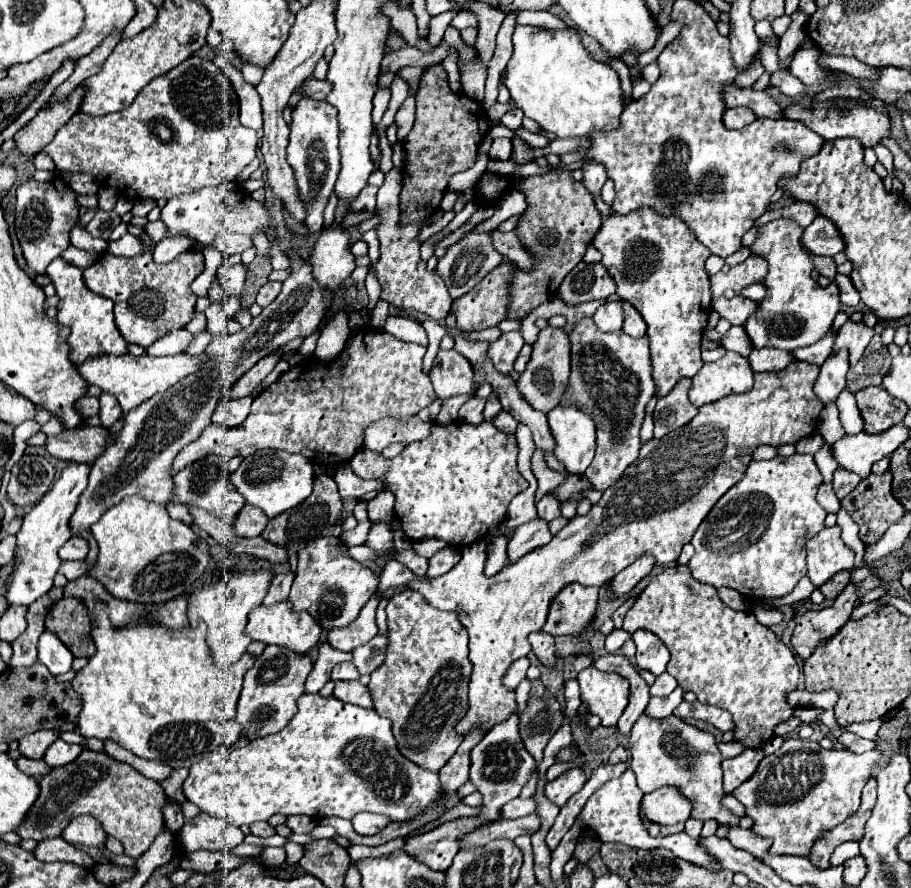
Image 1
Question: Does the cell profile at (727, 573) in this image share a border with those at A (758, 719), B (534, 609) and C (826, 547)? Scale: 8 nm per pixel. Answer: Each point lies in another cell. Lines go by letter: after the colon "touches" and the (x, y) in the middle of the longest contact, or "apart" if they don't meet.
A: touches (698, 580)
B: touches (718, 500)
C: touches (805, 548)

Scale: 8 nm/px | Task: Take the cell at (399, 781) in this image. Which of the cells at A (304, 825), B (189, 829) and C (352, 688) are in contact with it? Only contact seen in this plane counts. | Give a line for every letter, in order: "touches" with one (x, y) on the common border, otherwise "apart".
A: touches (305, 814)
B: touches (220, 819)
C: touches (351, 703)

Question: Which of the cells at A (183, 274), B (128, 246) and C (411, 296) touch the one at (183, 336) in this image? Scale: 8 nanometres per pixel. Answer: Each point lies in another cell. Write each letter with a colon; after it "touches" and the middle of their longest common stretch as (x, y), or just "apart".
A: touches (163, 335)
B: apart
C: apart

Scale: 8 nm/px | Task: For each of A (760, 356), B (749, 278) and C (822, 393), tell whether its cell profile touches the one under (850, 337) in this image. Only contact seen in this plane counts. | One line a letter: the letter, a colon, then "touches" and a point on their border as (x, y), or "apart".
A: apart
B: apart
C: touches (847, 354)

